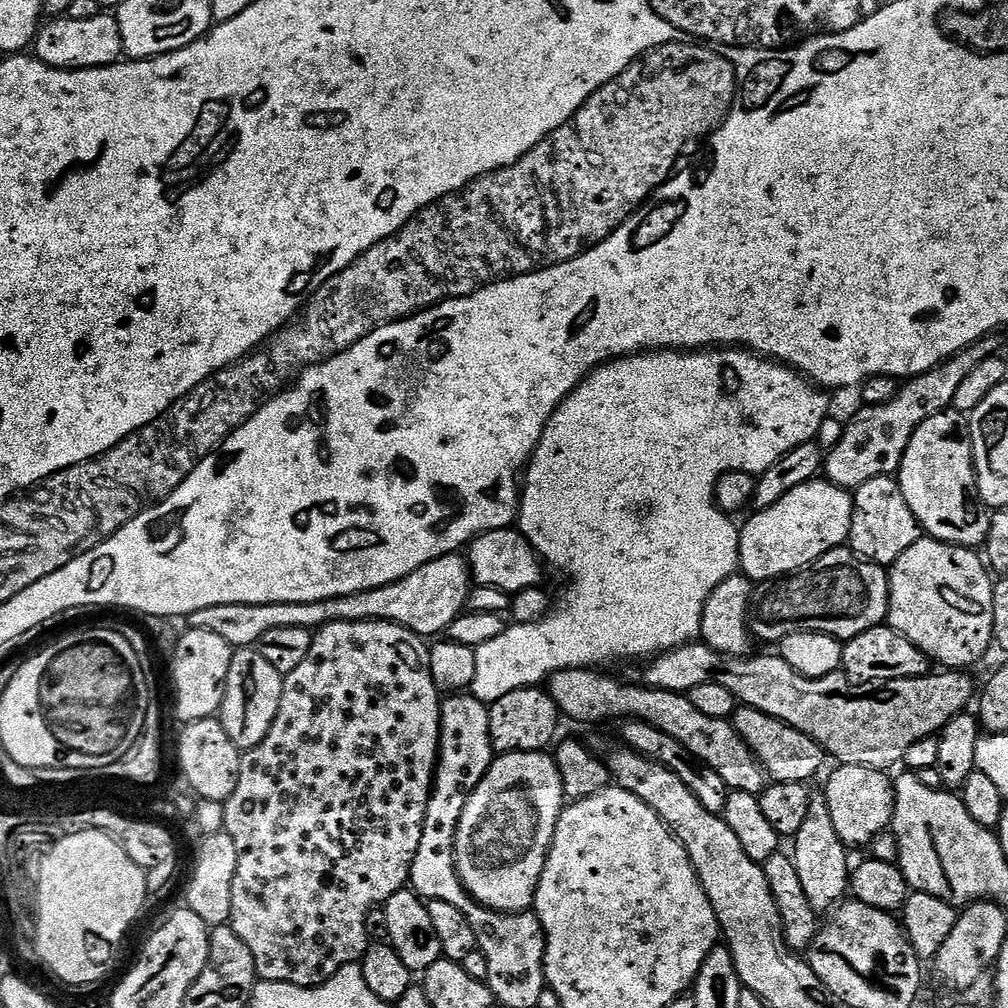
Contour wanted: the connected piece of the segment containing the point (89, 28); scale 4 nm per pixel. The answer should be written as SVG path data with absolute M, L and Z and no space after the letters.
M65 14L49 19L37 31L34 55L37 60L51 68L105 68L117 63L124 56L122 30L112 14L85 19L70 18Z

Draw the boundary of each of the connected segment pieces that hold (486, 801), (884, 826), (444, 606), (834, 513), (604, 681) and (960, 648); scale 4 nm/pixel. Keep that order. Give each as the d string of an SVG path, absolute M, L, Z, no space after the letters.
M547 751L505 752L493 759L486 778L478 782L466 802L466 810L462 810L456 835L456 869L460 881L481 906L498 912L523 912L535 905L538 882L565 800L562 774Z
M841 764L833 769L828 776L828 785L822 788L822 795L828 800L830 818L834 818L834 830L838 830L838 838L842 838L846 846L871 845L873 838L889 831L892 823L895 806L893 777L879 768L853 764Z
M453 554L434 558L434 562L426 562L414 574L406 574L398 582L390 582L386 586L378 586L374 590L365 592L355 592L349 596L339 596L329 600L319 600L318 602L270 602L269 604L219 604L210 606L206 610L191 612L186 617L188 628L197 628L198 630L210 630L210 634L218 634L230 642L233 649L249 648L259 642L262 634L270 634L270 630L282 630L283 628L306 628L309 630L319 630L325 624L342 622L343 620L385 620L391 624L401 624L403 628L408 628L421 638L428 636L439 637L447 633L450 622L460 615L468 607L468 593L472 591L474 581L472 573L468 567L468 561L463 555Z
M813 478L788 489L776 505L757 511L752 524L740 528L739 571L753 582L776 582L807 568L847 541L853 507L853 493L826 478Z
M564 668L561 672L555 672L547 681L548 695L567 719L569 716L580 724L600 724L603 720L641 720L662 730L662 734L670 734L674 742L682 742L682 746L686 746L694 758L717 772L730 790L760 796L766 787L766 773L744 739L736 732L735 723L731 719L706 718L706 714L701 714L683 692L649 688L640 682L627 684L624 680L615 680L600 672L603 671Z
M922 538L918 542L914 542L914 546L910 546L910 550L906 550L906 554L899 556L895 562L890 565L890 575L888 577L888 615L886 617L887 627L892 628L898 634L902 634L914 646L918 646L918 650L922 650L922 654L926 654L929 661L938 663L948 670L968 670L971 664L976 664L988 652L988 647L994 644L994 587L993 577L990 575L989 569L986 567L985 561L982 559L979 551L971 548L959 548L953 544L944 544L940 540L931 538Z

